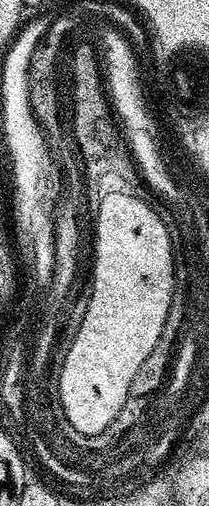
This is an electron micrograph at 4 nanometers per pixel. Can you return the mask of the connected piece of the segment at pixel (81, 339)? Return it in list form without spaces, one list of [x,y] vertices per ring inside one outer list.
[[[116,193],[105,200],[100,207],[100,225],[98,232],[98,286],[92,287],[92,300],[90,301],[90,314],[85,313],[82,321],[82,332],[76,333],[76,338],[72,340],[66,350],[62,368],[59,372],[58,390],[59,399],[62,402],[64,415],[68,418],[68,423],[76,428],[77,432],[84,434],[94,434],[104,431],[108,424],[116,418],[127,398],[130,397],[132,379],[136,377],[136,371],[140,364],[144,364],[148,352],[156,348],[156,340],[160,340],[160,332],[164,328],[164,320],[167,319],[170,301],[173,300],[174,292],[174,258],[173,245],[170,242],[168,228],[161,222],[155,207],[149,201],[145,202],[145,197],[128,196],[127,194]]]

